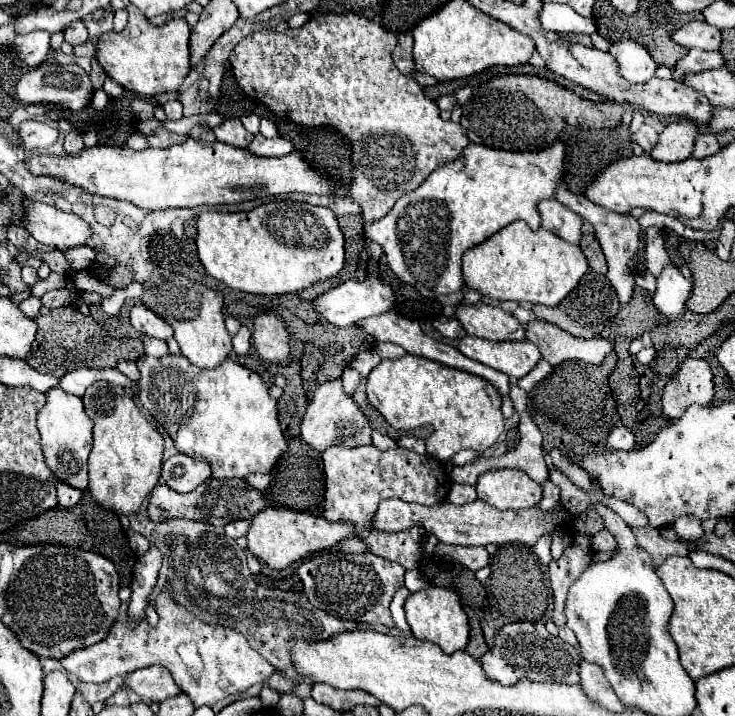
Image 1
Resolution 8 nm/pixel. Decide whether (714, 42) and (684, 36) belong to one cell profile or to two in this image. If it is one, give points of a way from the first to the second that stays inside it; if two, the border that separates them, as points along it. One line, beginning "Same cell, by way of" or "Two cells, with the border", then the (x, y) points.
Same cell, by way of (699, 41)

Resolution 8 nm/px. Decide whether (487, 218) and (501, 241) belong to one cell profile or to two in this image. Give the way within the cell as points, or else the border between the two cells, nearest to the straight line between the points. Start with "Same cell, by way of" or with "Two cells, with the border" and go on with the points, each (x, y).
Two cells, with the border (463, 255), (468, 250), (489, 240), (496, 232), (499, 232), (512, 222), (524, 221), (530, 227), (530, 230), (536, 231), (539, 229)

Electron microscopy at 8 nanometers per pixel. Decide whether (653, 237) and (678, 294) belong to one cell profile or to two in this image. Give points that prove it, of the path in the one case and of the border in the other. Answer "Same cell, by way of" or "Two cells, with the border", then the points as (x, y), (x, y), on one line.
Two cells, with the border (656, 277), (660, 276), (666, 264), (671, 263)

